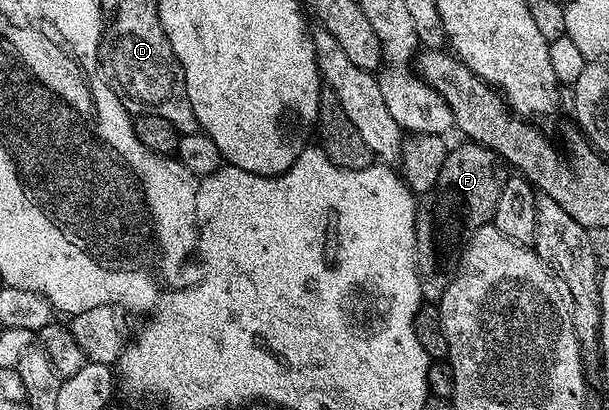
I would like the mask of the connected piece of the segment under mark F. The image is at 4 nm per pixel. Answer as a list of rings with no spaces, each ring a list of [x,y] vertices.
[[[462,143],[447,152],[440,179],[417,202],[414,218],[414,266],[423,298],[437,303],[448,287],[458,261],[462,258],[470,237],[480,227],[491,224],[496,211],[496,199],[507,179],[508,169],[497,153],[483,145]]]

